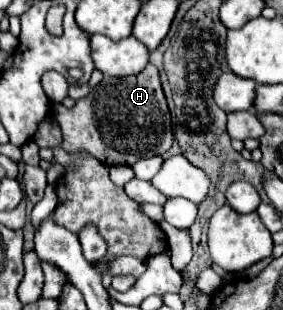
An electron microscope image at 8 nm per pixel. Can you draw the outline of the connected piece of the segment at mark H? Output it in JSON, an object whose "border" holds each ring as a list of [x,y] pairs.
{"border":[[[149,64],[137,76],[125,76],[125,78],[105,76],[71,110],[65,108],[63,104],[53,104],[53,116],[63,130],[61,148],[65,152],[73,154],[85,150],[105,166],[115,164],[133,166],[141,158],[165,154],[173,144],[171,112],[165,100],[165,92],[161,88],[159,70],[153,64]]]}

